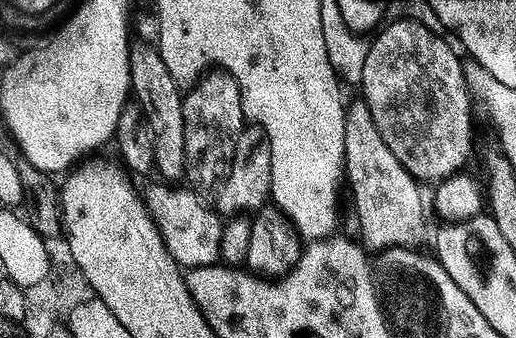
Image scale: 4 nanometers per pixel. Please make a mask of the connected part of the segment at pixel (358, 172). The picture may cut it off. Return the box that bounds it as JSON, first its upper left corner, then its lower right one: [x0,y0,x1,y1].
[342,99,426,251]

